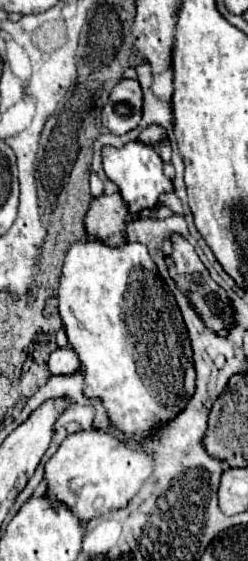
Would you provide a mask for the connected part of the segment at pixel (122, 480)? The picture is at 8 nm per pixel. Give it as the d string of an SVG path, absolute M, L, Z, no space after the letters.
M82 430L68 436L44 466L46 496L66 504L80 522L90 522L112 510L126 508L144 480L152 474L152 456L128 450L102 430Z

